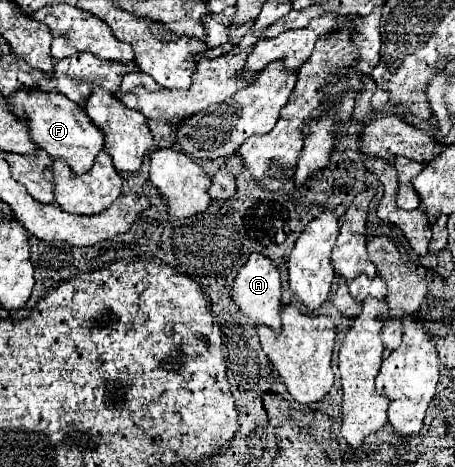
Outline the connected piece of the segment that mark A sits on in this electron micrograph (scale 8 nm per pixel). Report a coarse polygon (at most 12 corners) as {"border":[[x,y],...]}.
{"border":[[253,252],[233,300],[255,324],[281,330],[281,280]]}

